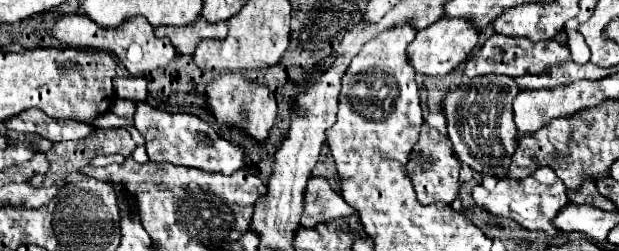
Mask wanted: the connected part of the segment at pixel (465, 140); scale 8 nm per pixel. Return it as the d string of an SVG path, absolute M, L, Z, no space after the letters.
M484 75L470 85L464 85L464 87L463 84L459 85L454 93L448 93L444 97L444 113L448 119L448 139L452 141L454 151L462 163L468 163L478 173L490 173L490 175L498 175L498 177L506 175L510 157L516 147L516 143L514 143L516 125L514 125L514 117L512 117L512 101L516 99L518 93L520 93L520 89L512 77Z

